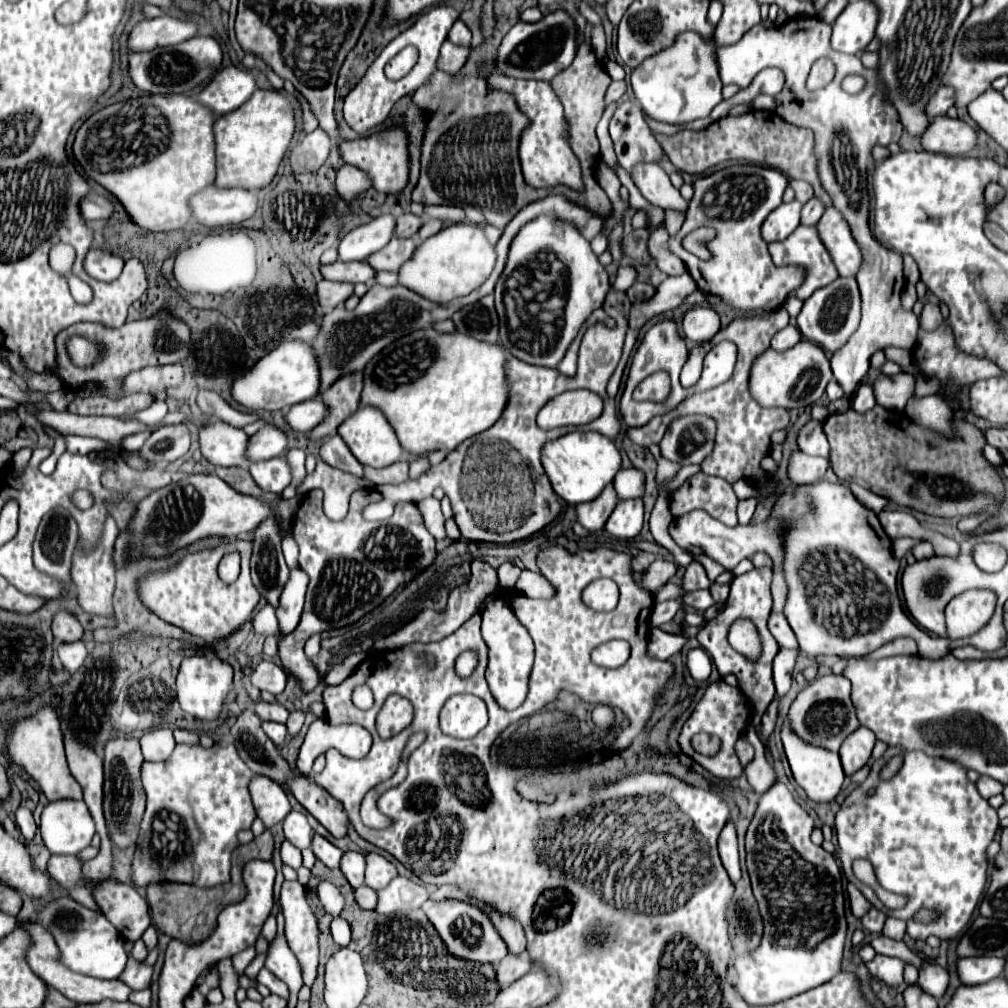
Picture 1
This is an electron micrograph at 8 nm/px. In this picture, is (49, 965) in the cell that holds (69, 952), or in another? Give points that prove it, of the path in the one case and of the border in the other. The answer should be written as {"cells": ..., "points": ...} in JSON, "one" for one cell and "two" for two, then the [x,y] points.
{"cells":"two","points":[[38,922],[56,940],[56,945],[60,950],[59,960],[66,967],[69,967],[76,973],[97,977],[98,979],[118,979]]}

